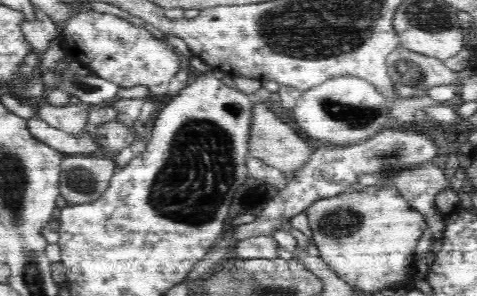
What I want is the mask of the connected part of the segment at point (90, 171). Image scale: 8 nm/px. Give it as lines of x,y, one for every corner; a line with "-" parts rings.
66,156
61,162
59,192
70,204
90,203
101,198
117,165
112,159

